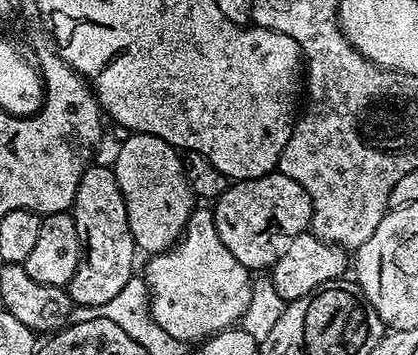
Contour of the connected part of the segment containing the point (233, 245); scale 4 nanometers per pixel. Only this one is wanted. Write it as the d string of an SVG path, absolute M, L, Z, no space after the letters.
M277 171L227 184L224 195L213 202L212 208L216 231L220 231L220 243L224 243L224 247L228 247L228 251L251 271L266 271L273 267L287 243L309 230L314 214L308 191L304 191L296 179L288 179L288 175Z

